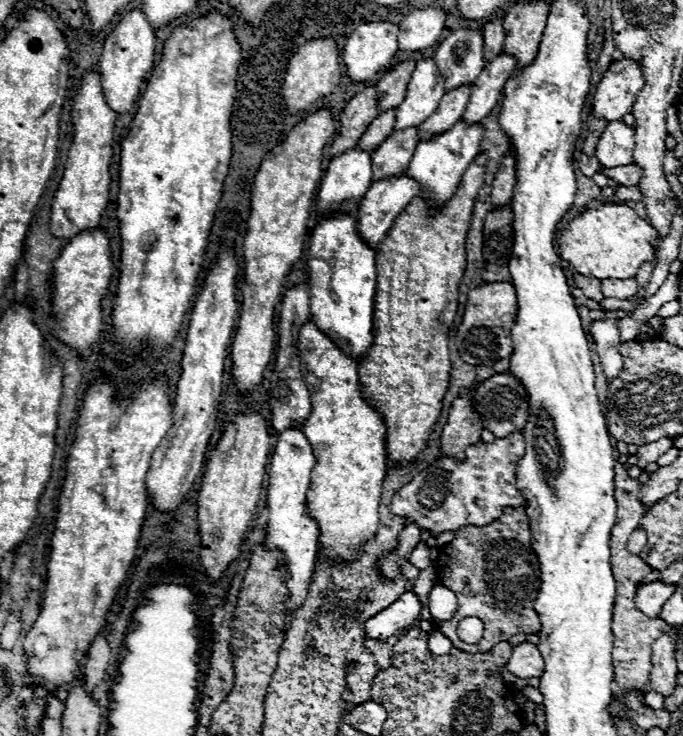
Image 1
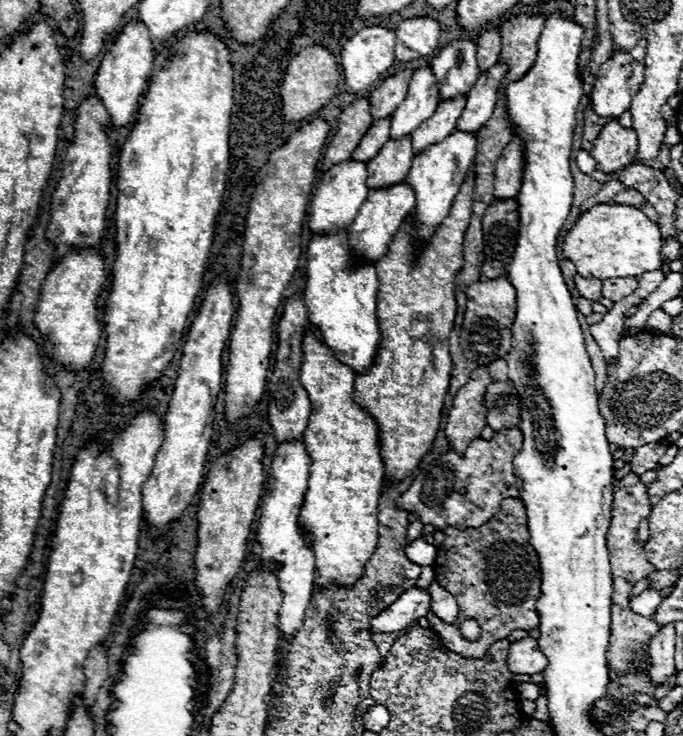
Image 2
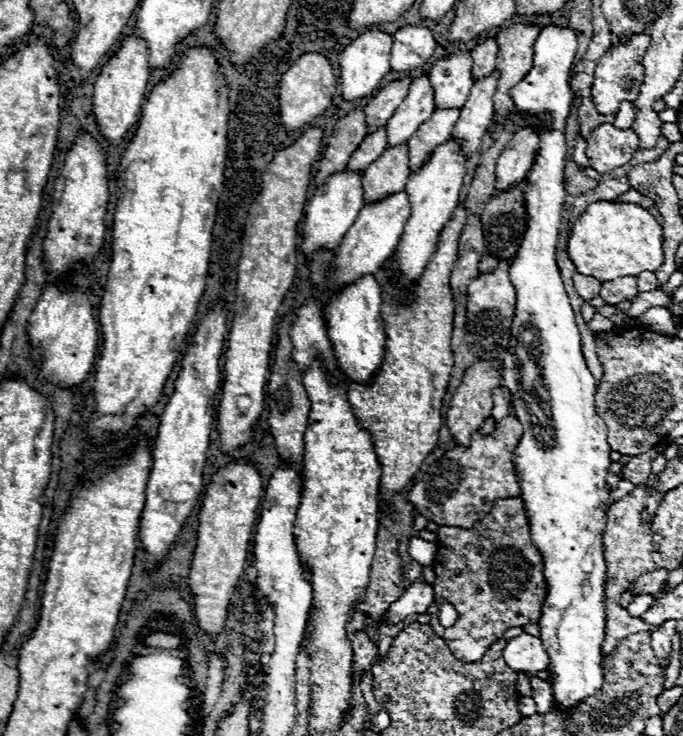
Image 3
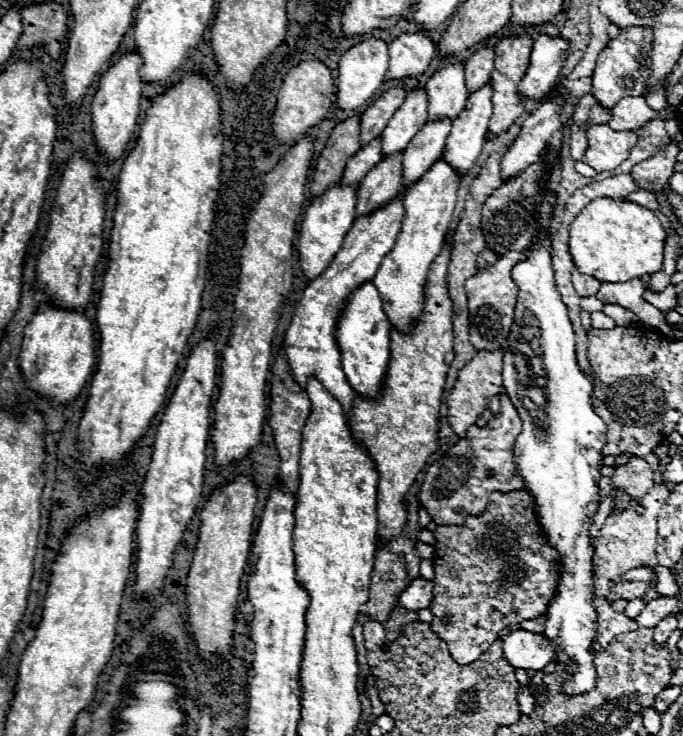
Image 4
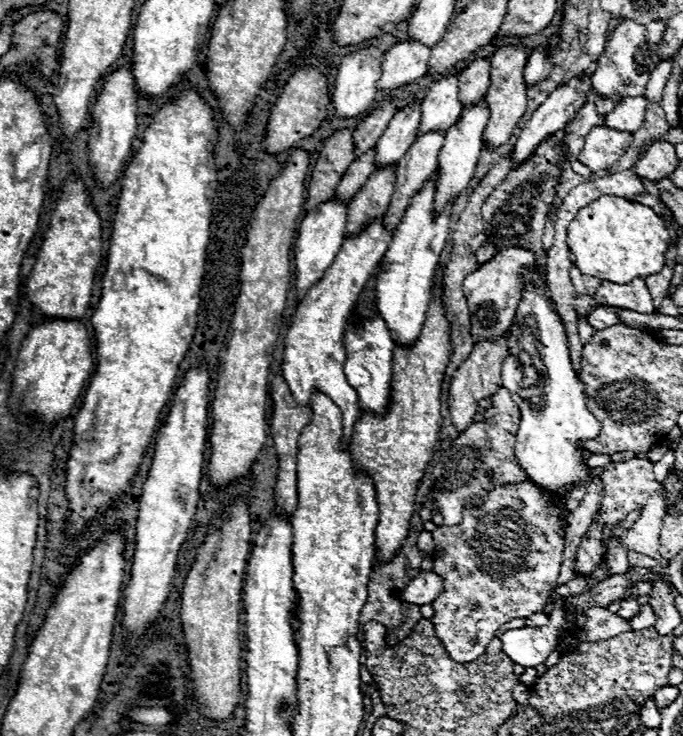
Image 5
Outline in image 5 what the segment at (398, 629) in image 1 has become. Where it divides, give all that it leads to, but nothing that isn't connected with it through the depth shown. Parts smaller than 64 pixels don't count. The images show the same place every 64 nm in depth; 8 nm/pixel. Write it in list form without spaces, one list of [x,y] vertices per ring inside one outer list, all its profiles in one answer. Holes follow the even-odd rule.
[[[422,570],[416,580],[408,582],[408,588],[404,588],[402,600],[410,602],[410,604],[430,604],[444,588],[444,580],[442,576],[438,576],[434,570]]]

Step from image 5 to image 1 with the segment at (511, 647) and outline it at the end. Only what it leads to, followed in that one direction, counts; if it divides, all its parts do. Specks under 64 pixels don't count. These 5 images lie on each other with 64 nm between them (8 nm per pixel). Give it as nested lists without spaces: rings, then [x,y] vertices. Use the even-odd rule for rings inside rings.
[[[522,642],[522,644],[512,648],[512,656],[508,658],[506,668],[508,668],[508,672],[512,672],[518,678],[542,676],[542,672],[544,672],[544,658],[538,652],[536,644]]]

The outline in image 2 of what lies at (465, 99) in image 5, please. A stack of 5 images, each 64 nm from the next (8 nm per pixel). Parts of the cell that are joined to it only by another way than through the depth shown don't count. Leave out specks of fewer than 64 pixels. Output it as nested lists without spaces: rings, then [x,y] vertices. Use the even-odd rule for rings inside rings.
[[[498,28],[482,32],[482,36],[478,38],[478,48],[476,48],[480,72],[488,72],[488,68],[492,68],[492,64],[498,62],[498,56],[500,56],[500,32],[498,32]]]

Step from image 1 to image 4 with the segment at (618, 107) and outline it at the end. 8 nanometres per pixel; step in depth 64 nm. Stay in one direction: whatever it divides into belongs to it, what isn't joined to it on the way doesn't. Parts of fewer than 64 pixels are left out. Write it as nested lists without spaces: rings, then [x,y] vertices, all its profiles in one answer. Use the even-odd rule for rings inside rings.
[[[628,26],[622,28],[620,34],[608,42],[608,48],[604,48],[604,52],[600,52],[592,74],[592,94],[602,106],[614,108],[626,96],[644,94],[648,74],[652,74],[648,64],[648,58],[652,54],[652,42],[654,42],[654,28]]]

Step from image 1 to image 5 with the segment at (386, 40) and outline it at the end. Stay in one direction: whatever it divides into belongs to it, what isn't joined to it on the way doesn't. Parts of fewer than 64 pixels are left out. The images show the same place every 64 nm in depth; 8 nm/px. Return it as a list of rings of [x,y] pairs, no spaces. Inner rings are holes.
[[[374,46],[344,56],[344,60],[340,62],[340,68],[338,68],[334,90],[332,90],[332,106],[336,110],[334,112],[336,118],[354,120],[354,118],[360,118],[370,108],[370,104],[374,102],[374,96],[376,96],[376,80],[380,78],[382,56],[384,54]]]

